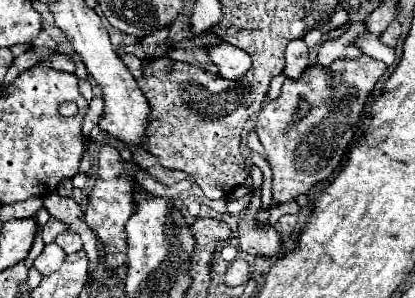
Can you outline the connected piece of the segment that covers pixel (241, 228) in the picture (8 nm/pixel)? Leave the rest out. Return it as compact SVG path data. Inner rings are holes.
M254 166L250 169L253 178L253 197L250 206L240 214L238 218L238 240L240 240L240 250L252 256L274 256L280 252L280 238L278 232L270 228L254 228L254 212L258 212L261 207L261 187L263 174L261 170Z

